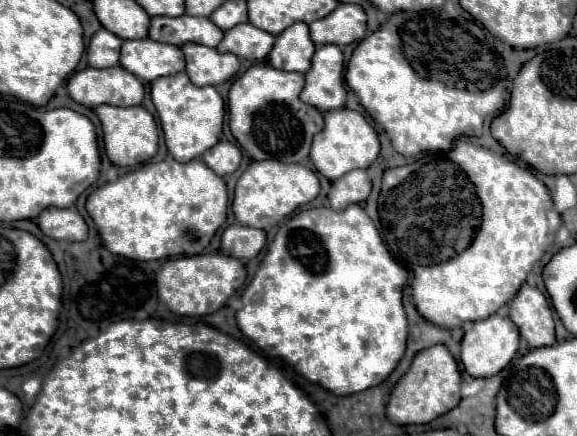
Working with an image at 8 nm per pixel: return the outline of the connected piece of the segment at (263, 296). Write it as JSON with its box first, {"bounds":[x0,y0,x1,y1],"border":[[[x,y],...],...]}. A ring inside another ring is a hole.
{"bounds":[236,205,408,395],"border":[[[360,205],[346,207],[344,211],[332,211],[330,207],[320,207],[320,209],[304,209],[292,219],[288,219],[276,233],[274,241],[270,243],[254,279],[242,293],[242,309],[236,313],[236,321],[240,331],[252,339],[266,355],[270,357],[282,357],[288,365],[292,365],[302,377],[306,377],[312,383],[322,385],[324,389],[336,393],[336,395],[352,395],[370,387],[380,385],[386,381],[386,377],[394,371],[398,361],[404,355],[406,349],[406,337],[408,337],[408,321],[406,321],[406,311],[402,305],[402,289],[406,285],[408,271],[396,263],[396,259],[389,253],[374,221],[366,215],[366,211]]]}

